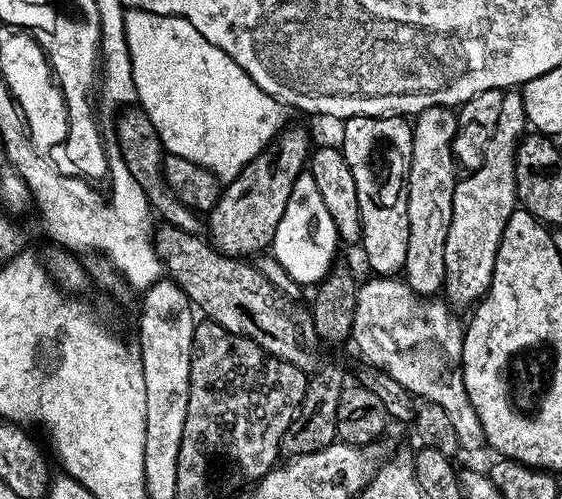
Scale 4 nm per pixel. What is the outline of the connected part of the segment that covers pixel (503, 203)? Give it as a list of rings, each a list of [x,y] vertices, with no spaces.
[[[504,91],[501,114],[497,114],[497,126],[493,129],[493,138],[489,138],[489,146],[485,150],[485,162],[481,162],[481,166],[470,174],[464,175],[467,177],[464,180],[462,177],[453,190],[449,238],[445,238],[445,278],[442,291],[447,292],[446,299],[456,309],[463,308],[466,304],[474,305],[487,295],[505,222],[509,222],[509,218],[517,211],[515,147],[528,128],[522,91]]]

